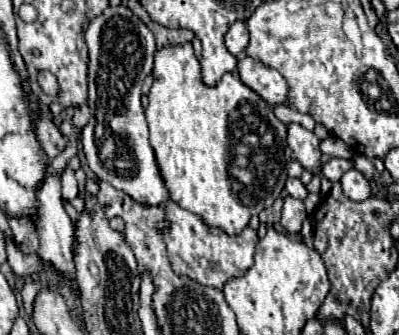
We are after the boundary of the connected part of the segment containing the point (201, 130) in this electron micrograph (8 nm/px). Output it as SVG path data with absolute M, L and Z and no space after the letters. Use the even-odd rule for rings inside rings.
M191 43L157 49L153 79L145 115L151 131L149 141L171 199L179 207L201 215L207 225L223 229L227 235L241 233L249 225L249 219L259 215L265 207L271 207L285 187L291 163L287 125L275 117L271 105L267 105L233 73L225 73L215 87L205 85Z

